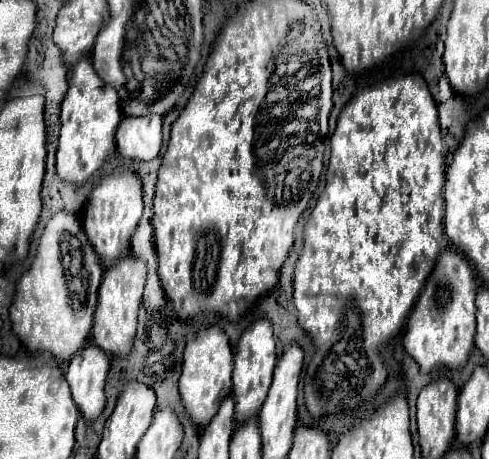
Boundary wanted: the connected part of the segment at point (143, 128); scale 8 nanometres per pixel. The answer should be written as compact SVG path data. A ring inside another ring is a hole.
M147 115L141 119L123 119L117 129L117 151L121 157L151 161L161 151L161 117Z

